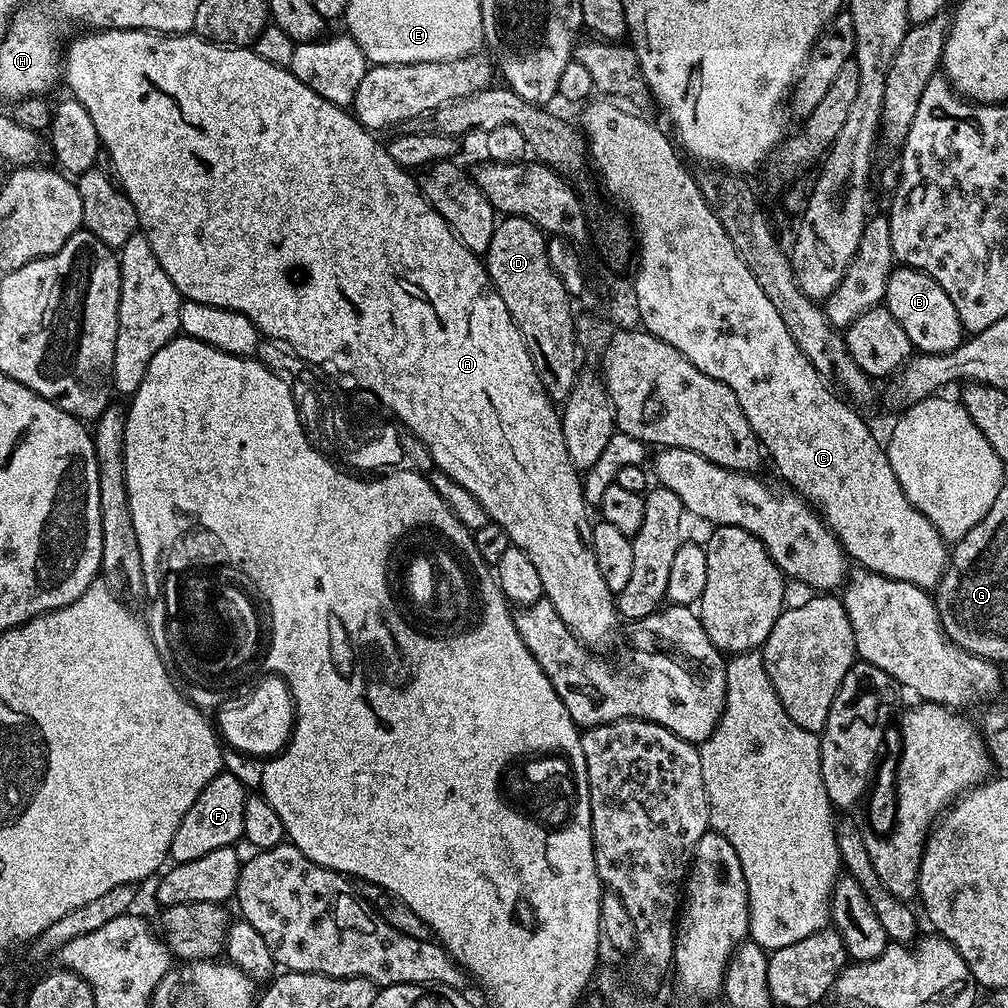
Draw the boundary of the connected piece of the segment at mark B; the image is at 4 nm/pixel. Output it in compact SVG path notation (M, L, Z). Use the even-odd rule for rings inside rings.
M893 267L886 282L883 307L888 308L890 314L894 314L898 326L906 330L906 338L910 338L917 353L930 356L946 354L963 344L966 339L964 327L958 318L958 310L954 310L954 302L950 302L946 290L942 290L942 286L934 282L934 278L916 268Z

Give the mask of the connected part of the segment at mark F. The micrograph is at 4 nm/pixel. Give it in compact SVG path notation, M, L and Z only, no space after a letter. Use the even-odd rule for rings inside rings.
M222 770L194 798L194 806L186 810L182 822L178 822L178 830L174 830L174 838L170 842L168 856L177 864L192 862L202 854L210 854L210 850L231 848L244 835L242 830L242 814L246 814L246 798L249 793L245 784L230 770Z

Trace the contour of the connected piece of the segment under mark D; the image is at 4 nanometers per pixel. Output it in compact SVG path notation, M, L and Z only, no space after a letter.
M521 216L503 217L491 235L490 246L484 253L485 268L489 283L510 310L512 321L518 326L523 340L530 350L531 361L538 372L539 381L553 403L562 404L573 390L578 379L576 373L576 348L574 311L570 303L572 298L563 286L561 279L553 272L549 264L547 237L536 224Z

